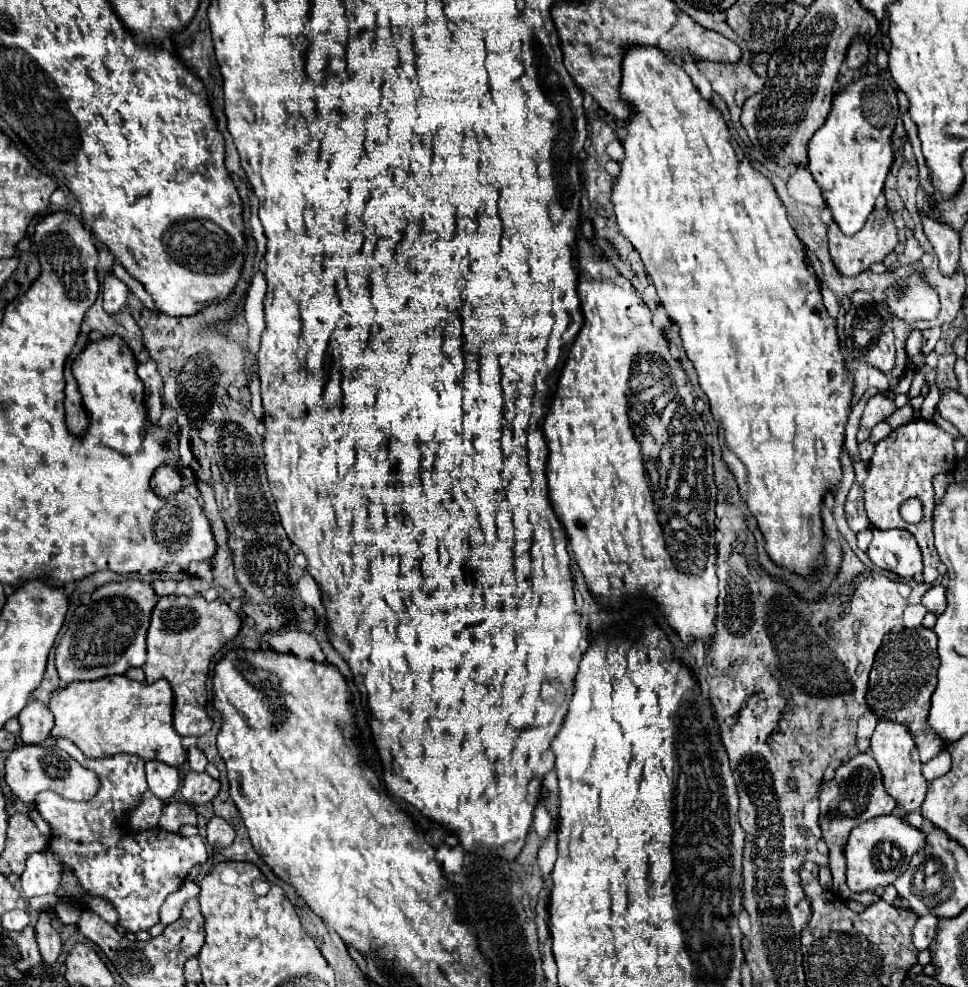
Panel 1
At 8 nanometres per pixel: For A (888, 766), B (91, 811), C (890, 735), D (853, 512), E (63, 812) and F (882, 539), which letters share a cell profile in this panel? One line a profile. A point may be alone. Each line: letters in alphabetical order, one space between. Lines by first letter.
A C
B E
D
F

